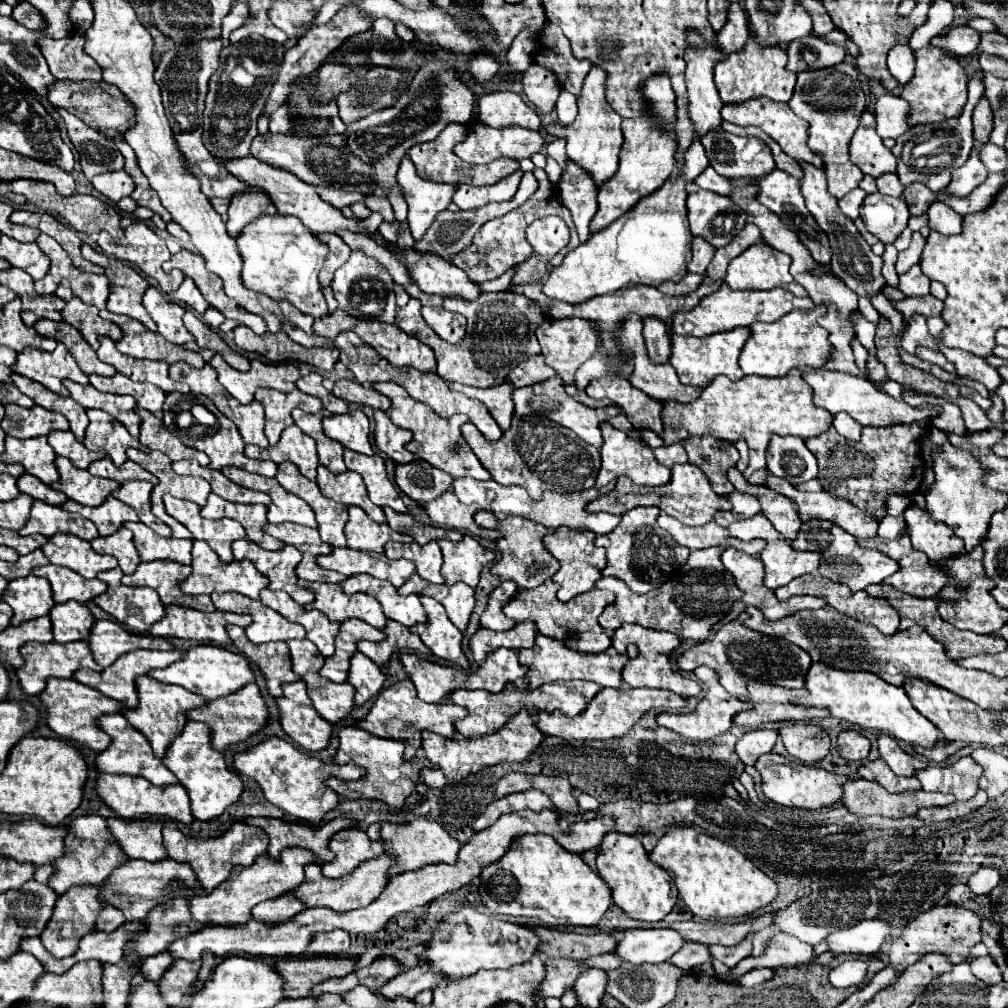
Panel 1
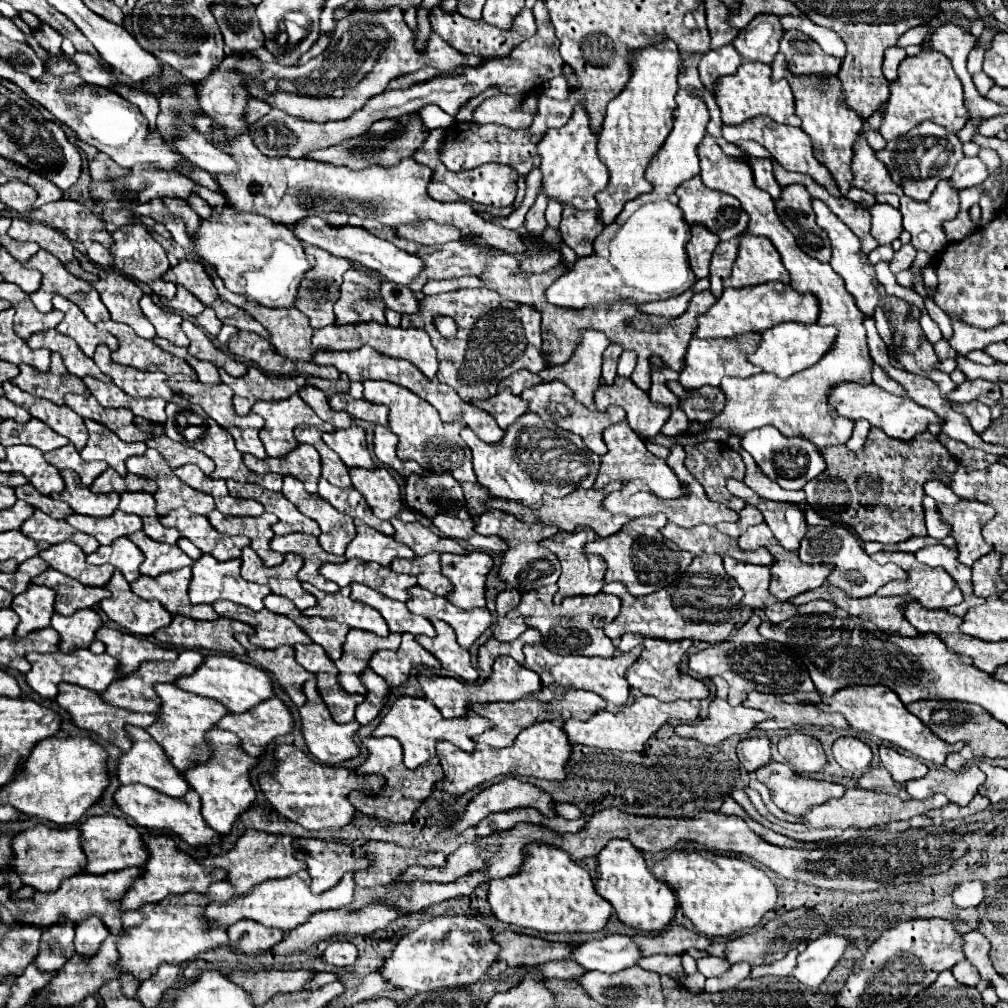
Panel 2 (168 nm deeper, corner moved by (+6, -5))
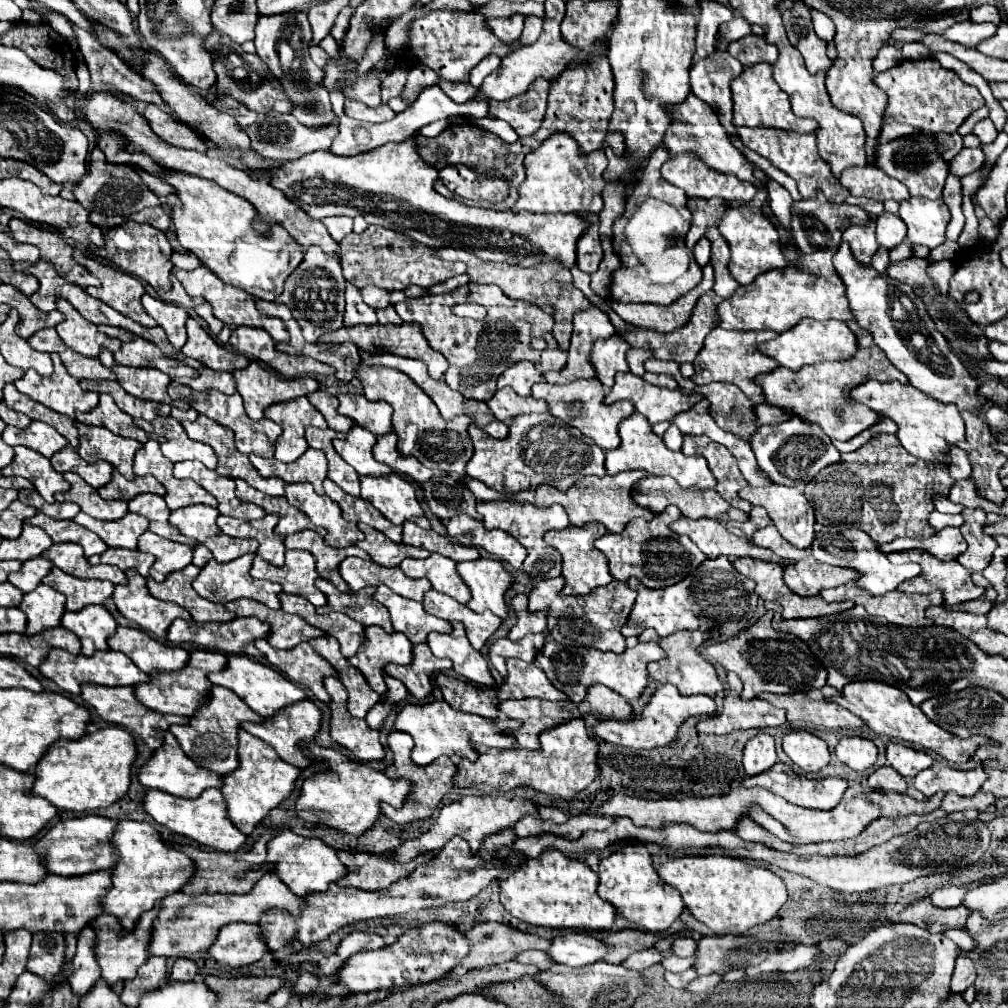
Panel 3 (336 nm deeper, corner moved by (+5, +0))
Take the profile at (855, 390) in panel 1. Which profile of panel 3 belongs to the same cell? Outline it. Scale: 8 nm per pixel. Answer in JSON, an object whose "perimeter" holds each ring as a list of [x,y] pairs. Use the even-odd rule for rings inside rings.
{"perimeter":[[[867,381],[859,387],[855,387],[851,391],[851,397],[855,401],[871,407],[873,411],[879,411],[879,413],[887,415],[889,419],[893,419],[899,425],[897,437],[899,437],[901,445],[913,457],[919,457],[923,461],[929,461],[929,463],[939,461],[939,463],[951,465],[951,457],[949,457],[951,447],[965,439],[965,423],[963,423],[959,409],[955,405],[939,403],[939,401],[923,395],[921,391],[917,391],[911,385],[901,385],[899,381],[891,381],[891,383]]]}

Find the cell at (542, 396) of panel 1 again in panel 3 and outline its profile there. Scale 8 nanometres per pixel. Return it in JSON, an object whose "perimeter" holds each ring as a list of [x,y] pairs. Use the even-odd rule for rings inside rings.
{"perimeter":[[[577,379],[569,385],[549,385],[549,383],[537,383],[533,387],[533,397],[543,399],[549,405],[551,415],[557,419],[563,419],[565,423],[571,423],[571,427],[577,427],[583,435],[591,437],[601,449],[617,449],[619,439],[619,423],[629,417],[635,411],[635,405],[631,401],[619,401],[613,405],[605,405],[605,391],[603,383],[599,379]]]}

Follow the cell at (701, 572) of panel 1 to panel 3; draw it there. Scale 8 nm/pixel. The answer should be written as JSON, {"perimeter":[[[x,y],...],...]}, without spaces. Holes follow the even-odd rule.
{"perimeter":[[[727,557],[707,559],[681,583],[675,583],[665,589],[647,589],[637,579],[629,579],[627,583],[631,589],[637,591],[637,601],[627,625],[623,627],[625,637],[637,637],[647,627],[653,627],[659,637],[667,637],[683,629],[737,635],[739,631],[749,627],[759,601],[755,593],[755,581],[747,579],[745,575],[739,575],[739,571]]]}

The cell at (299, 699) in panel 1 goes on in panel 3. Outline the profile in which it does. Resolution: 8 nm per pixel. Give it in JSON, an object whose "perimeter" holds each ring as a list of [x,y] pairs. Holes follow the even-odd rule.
{"perimeter":[[[327,677],[325,687],[331,695],[331,737],[353,753],[359,761],[385,759],[385,749],[379,741],[379,731],[373,731],[363,719],[351,717],[347,711],[347,691],[337,677]]]}

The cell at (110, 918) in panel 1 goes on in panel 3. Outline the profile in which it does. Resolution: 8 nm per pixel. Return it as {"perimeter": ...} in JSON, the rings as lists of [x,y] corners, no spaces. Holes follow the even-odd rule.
{"perimeter":[[[85,927],[77,935],[77,953],[73,957],[73,973],[69,977],[69,985],[75,991],[75,995],[83,997],[95,983],[101,979],[101,971],[93,953],[95,945],[95,931],[91,927]]]}

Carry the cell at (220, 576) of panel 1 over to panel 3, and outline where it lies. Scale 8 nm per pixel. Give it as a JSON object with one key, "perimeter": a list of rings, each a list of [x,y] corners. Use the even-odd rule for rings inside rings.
{"perimeter":[[[243,555],[235,561],[229,561],[229,563],[219,563],[215,559],[211,559],[199,573],[199,577],[193,581],[193,589],[209,599],[209,601],[215,601],[215,603],[229,603],[229,601],[235,601],[235,599],[241,599],[241,597],[249,597],[249,599],[255,599],[263,605],[267,605],[269,609],[281,609],[281,601],[279,601],[279,593],[283,591],[283,587],[279,583],[271,583],[271,581],[257,581],[249,575],[251,571],[251,565],[253,565],[253,555]]]}

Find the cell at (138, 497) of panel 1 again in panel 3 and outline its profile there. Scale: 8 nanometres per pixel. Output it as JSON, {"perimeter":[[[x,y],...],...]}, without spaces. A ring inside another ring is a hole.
{"perimeter":[[[153,493],[137,495],[135,499],[129,501],[129,511],[147,517],[149,519],[149,531],[155,533],[155,535],[171,539],[171,541],[185,543],[189,547],[197,545],[197,543],[191,543],[191,539],[185,539],[185,535],[181,531],[175,531],[175,527],[171,527],[171,523],[169,523],[169,507],[165,505],[163,497],[153,495]]]}

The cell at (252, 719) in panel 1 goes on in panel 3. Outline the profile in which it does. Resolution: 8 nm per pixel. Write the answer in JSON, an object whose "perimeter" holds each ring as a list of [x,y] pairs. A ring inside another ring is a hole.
{"perimeter":[[[299,701],[299,703],[291,705],[291,707],[283,707],[283,711],[279,711],[275,717],[267,719],[267,721],[261,723],[261,725],[243,723],[243,729],[249,731],[251,735],[263,739],[265,743],[269,743],[269,745],[277,751],[277,755],[279,755],[283,761],[287,761],[287,763],[291,763],[291,765],[303,769],[303,767],[311,765],[311,761],[313,761],[311,757],[305,755],[303,745],[309,743],[311,737],[315,737],[315,735],[319,733],[319,729],[321,729],[321,719],[323,719],[323,711],[321,711],[313,701]]]}

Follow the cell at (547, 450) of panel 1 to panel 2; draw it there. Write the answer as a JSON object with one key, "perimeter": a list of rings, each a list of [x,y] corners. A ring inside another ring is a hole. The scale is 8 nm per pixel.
{"perimeter":[[[526,412],[506,430],[504,438],[496,444],[482,442],[470,428],[460,432],[462,440],[472,450],[478,484],[488,488],[492,496],[508,498],[534,510],[540,508],[542,494],[564,498],[566,494],[574,492],[574,488],[592,488],[600,468],[600,456],[590,452],[580,436],[574,436],[572,432],[566,432],[558,426],[546,428],[538,424],[540,416]]]}

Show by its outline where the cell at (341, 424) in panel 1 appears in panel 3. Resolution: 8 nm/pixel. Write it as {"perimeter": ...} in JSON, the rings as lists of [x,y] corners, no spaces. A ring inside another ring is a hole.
{"perimeter":[[[355,425],[343,439],[335,439],[333,447],[361,477],[383,477],[391,473],[391,467],[373,459],[371,449],[375,441],[371,431]]]}

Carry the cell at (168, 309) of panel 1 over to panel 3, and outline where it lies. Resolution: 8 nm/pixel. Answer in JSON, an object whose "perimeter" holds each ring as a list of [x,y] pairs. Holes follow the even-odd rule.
{"perimeter":[[[147,293],[143,295],[143,307],[157,321],[157,325],[165,329],[165,333],[169,337],[169,343],[175,349],[181,349],[185,345],[185,339],[187,339],[185,321],[187,321],[189,313],[179,305],[165,303],[165,301],[155,299],[155,297],[147,295]]]}

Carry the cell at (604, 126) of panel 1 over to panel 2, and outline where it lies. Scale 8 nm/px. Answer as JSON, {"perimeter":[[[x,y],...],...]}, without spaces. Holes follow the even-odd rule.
{"perimeter":[[[578,104],[572,112],[572,118],[568,120],[566,126],[558,128],[558,130],[548,130],[542,140],[538,142],[538,152],[542,156],[542,162],[540,162],[540,170],[544,174],[542,178],[542,184],[544,184],[544,190],[550,198],[556,198],[560,200],[562,204],[572,204],[574,208],[578,210],[596,210],[598,208],[598,202],[596,202],[596,194],[602,192],[608,184],[608,168],[606,164],[602,164],[602,160],[598,158],[596,154],[596,134],[592,132],[590,128],[590,118],[586,116],[586,108],[582,104]]]}

